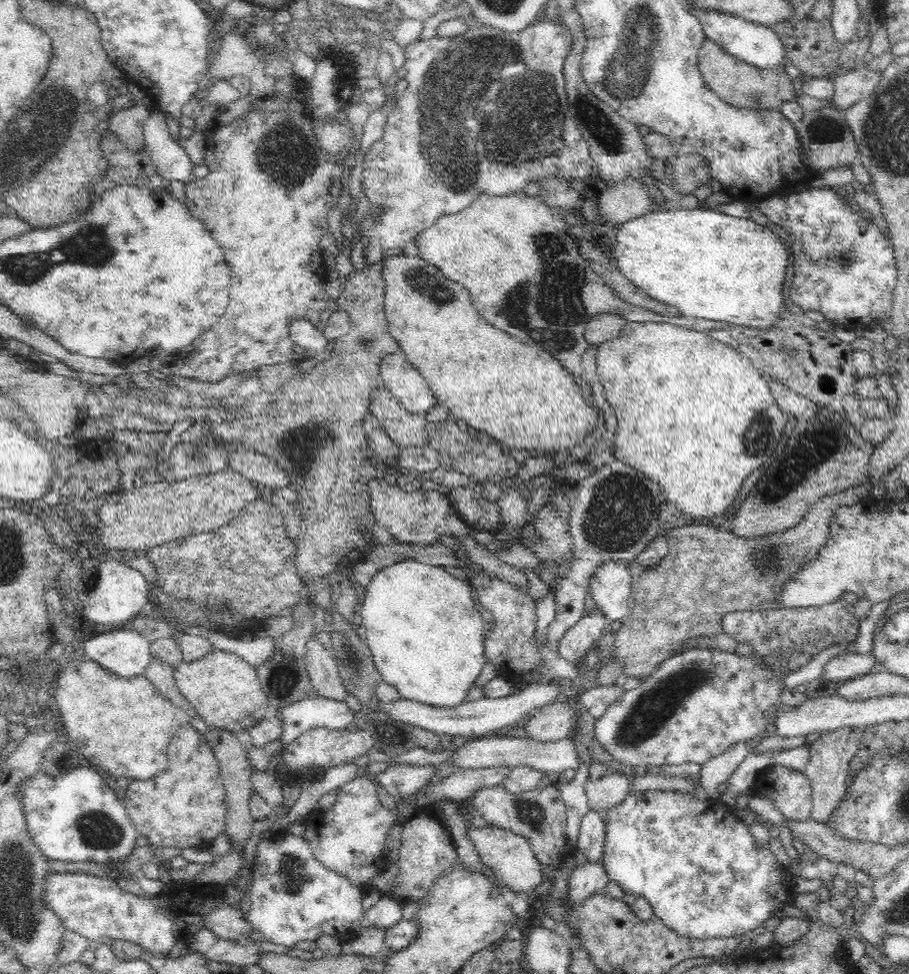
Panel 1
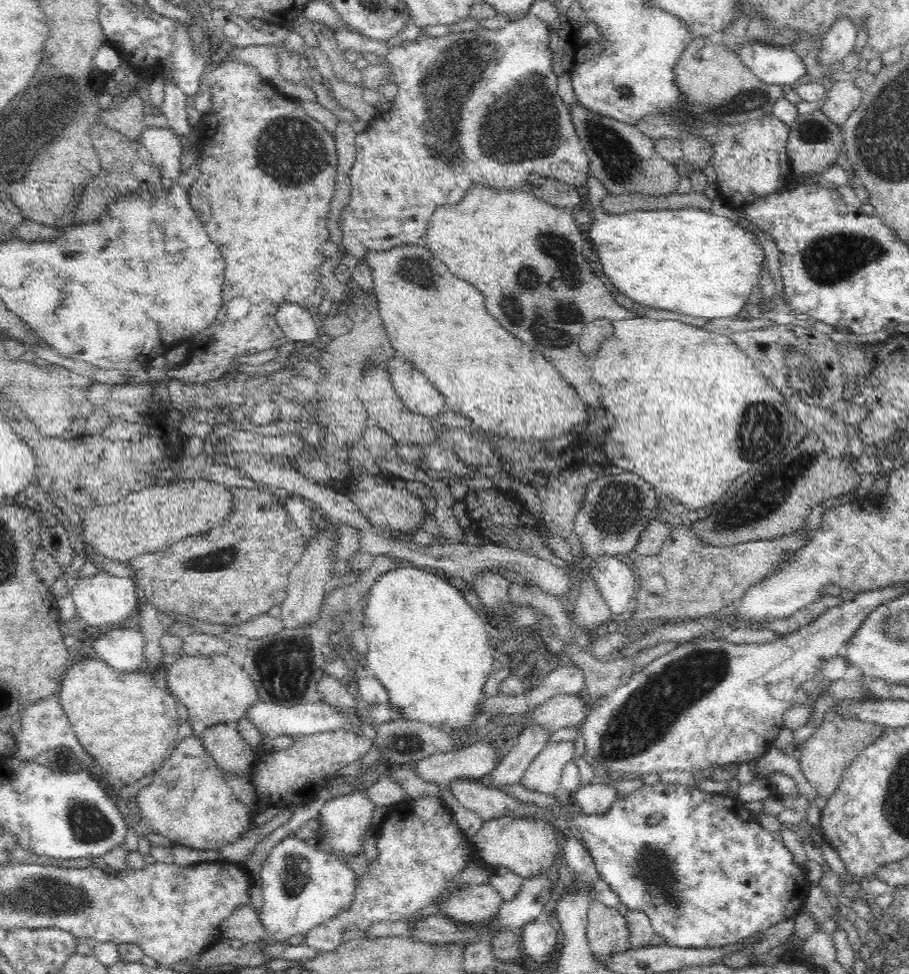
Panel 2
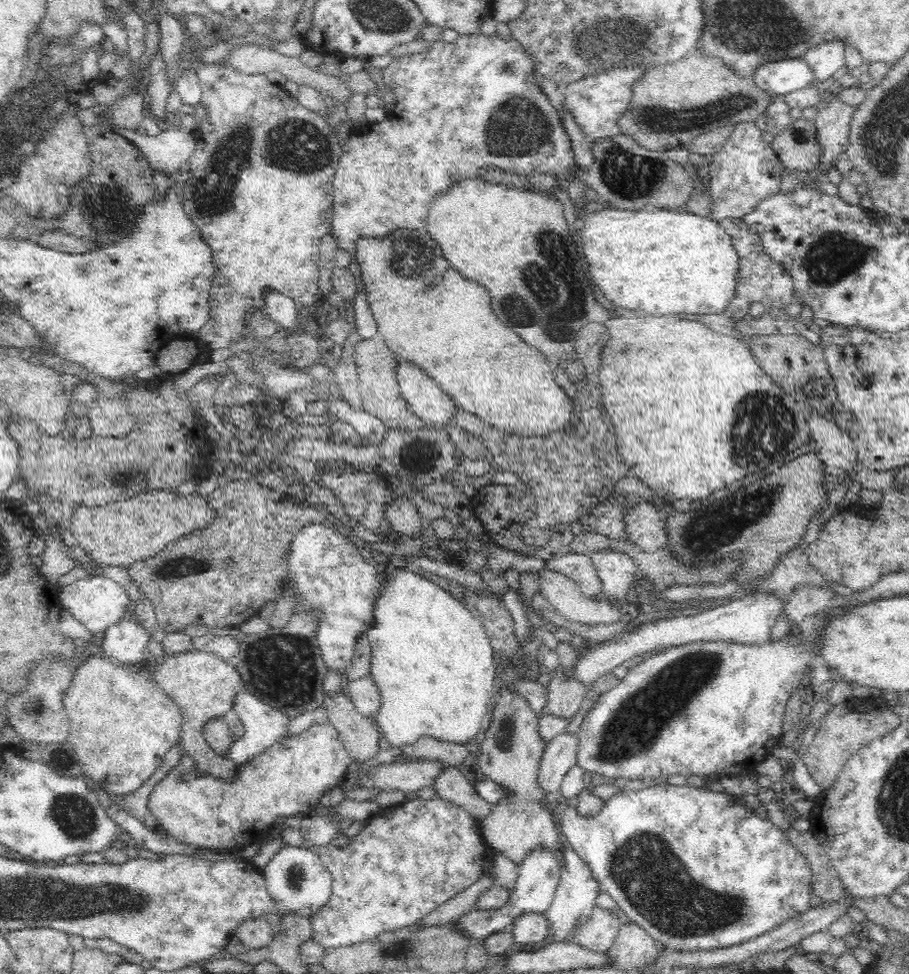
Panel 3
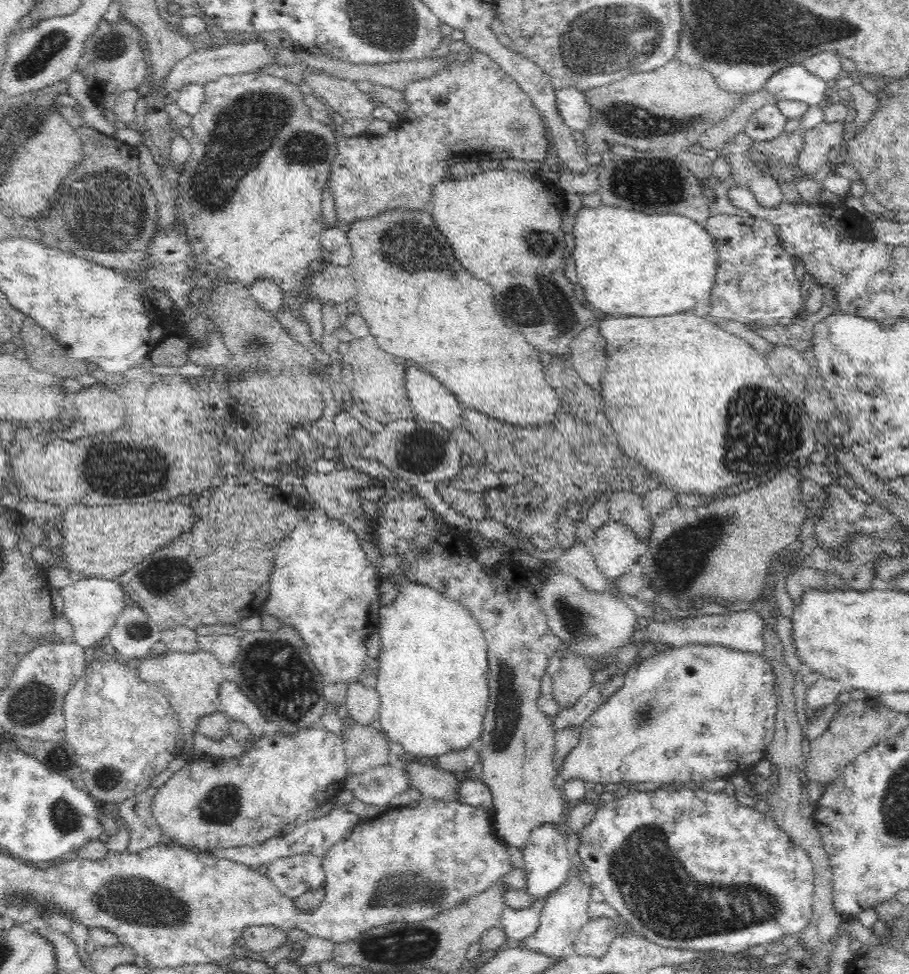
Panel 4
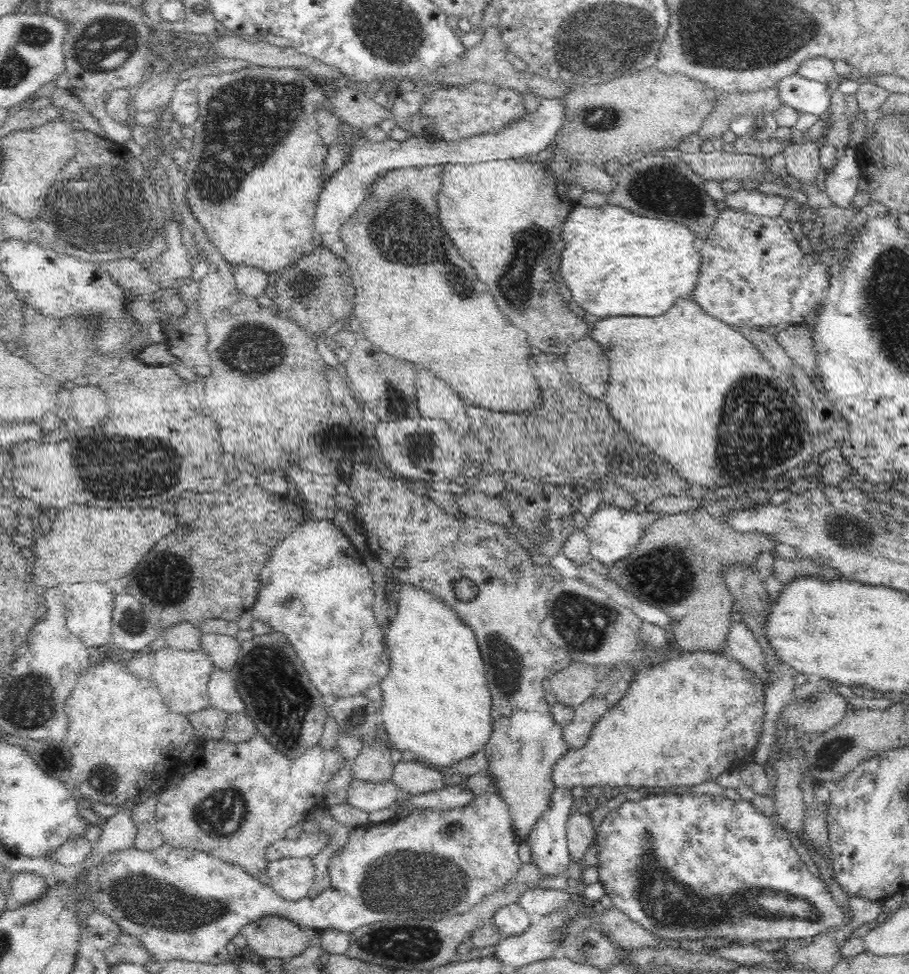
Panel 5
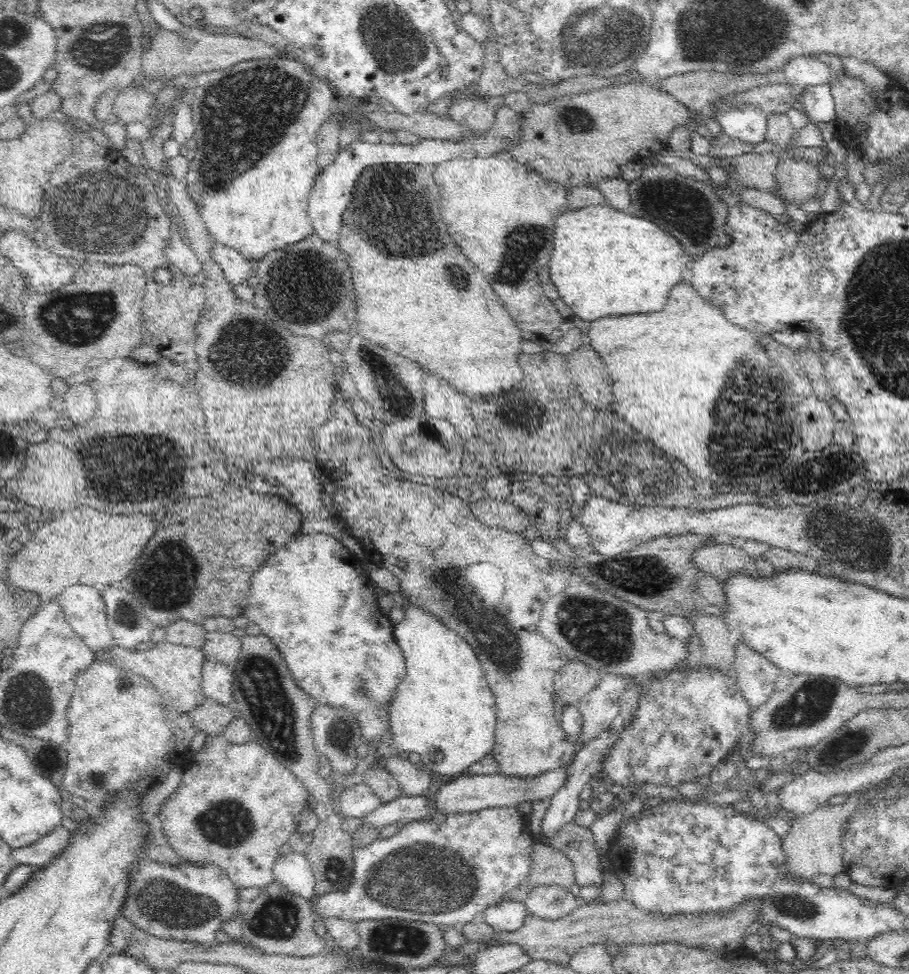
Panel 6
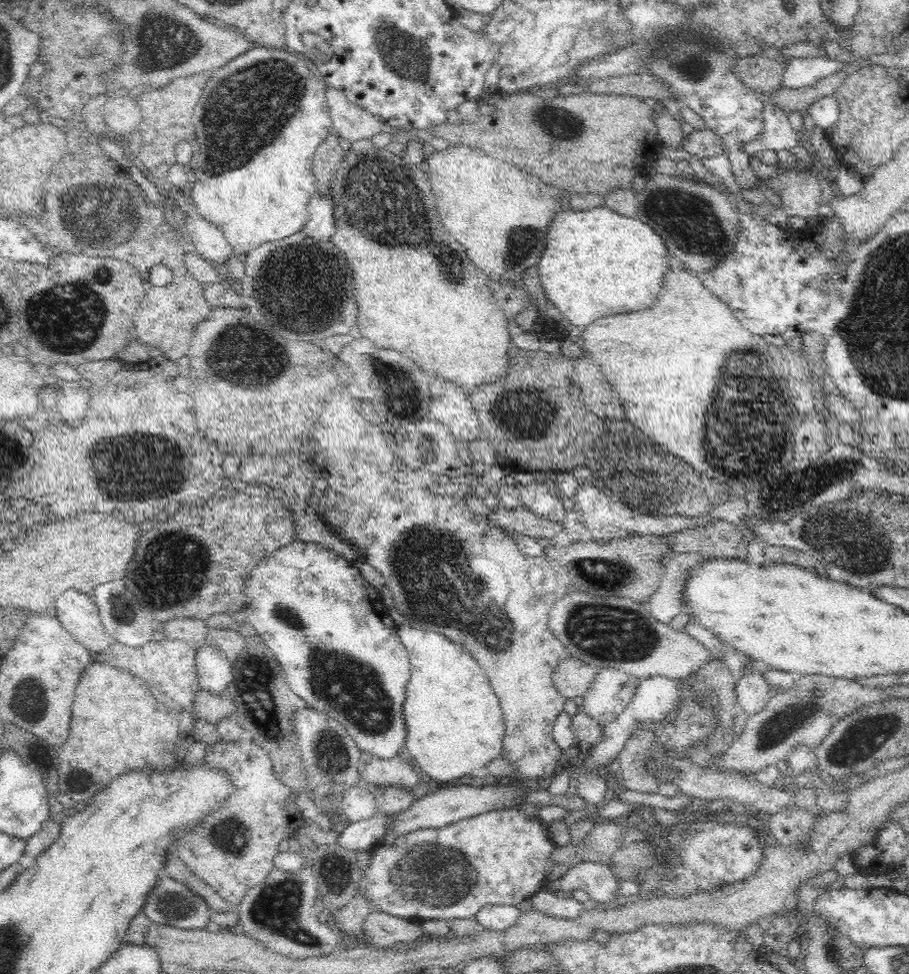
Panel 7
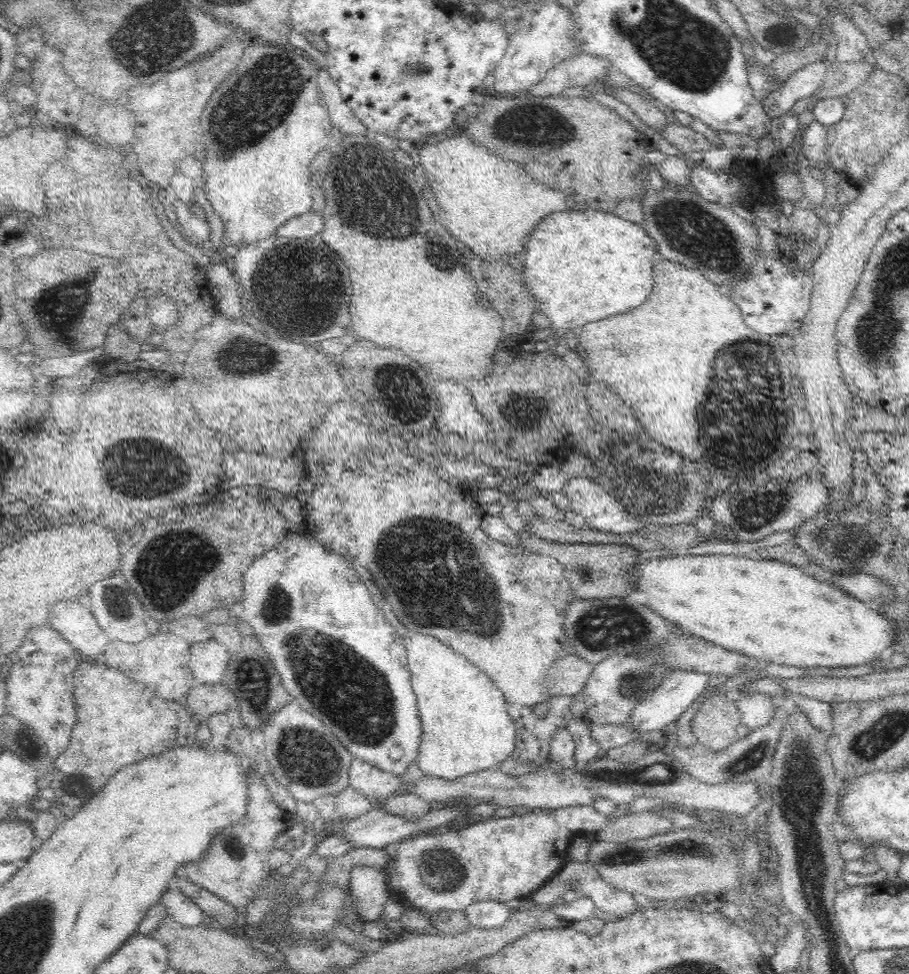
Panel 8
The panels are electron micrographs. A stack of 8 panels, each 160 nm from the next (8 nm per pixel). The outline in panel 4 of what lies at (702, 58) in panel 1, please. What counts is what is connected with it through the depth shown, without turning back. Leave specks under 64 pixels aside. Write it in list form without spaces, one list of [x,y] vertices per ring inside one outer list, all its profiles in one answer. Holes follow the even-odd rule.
[[[674,59],[656,70],[586,89],[585,95],[591,106],[591,127],[577,138],[583,151],[596,161],[600,153],[610,151],[612,144],[678,155],[698,143],[710,127],[725,121],[747,93],[722,90],[711,72]]]

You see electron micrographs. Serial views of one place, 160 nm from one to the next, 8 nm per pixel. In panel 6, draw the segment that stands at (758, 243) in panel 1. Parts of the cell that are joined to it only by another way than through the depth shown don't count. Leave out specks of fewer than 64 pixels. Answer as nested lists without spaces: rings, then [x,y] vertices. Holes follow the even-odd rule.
[[[590,205],[582,210],[564,212],[556,218],[554,228],[554,252],[548,262],[550,280],[558,288],[560,298],[572,308],[573,315],[582,320],[598,320],[614,314],[642,314],[656,312],[666,306],[668,292],[676,282],[688,278],[682,272],[688,262],[694,260],[680,248],[676,238],[660,230],[656,224],[636,216],[628,216],[610,205]]]

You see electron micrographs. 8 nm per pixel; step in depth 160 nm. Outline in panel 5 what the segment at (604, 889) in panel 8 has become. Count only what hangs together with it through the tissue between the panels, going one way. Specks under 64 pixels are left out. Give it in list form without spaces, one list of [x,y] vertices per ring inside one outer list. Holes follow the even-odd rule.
[[[572,812],[567,822],[567,845],[572,862],[584,869],[584,854],[593,844],[596,829],[592,823],[591,813]]]

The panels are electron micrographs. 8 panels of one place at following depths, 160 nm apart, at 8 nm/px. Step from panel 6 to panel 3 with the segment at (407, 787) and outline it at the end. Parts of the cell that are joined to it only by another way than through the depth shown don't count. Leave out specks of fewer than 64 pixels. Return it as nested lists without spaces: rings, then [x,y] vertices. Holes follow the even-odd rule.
[[[444,767],[438,778],[433,780],[433,788],[444,800],[452,801],[464,807],[478,820],[490,814],[493,805],[486,802],[457,767]]]

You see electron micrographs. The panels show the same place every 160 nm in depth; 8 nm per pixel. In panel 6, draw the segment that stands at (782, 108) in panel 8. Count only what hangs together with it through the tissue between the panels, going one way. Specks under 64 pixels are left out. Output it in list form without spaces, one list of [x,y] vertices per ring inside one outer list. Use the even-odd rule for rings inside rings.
[[[813,56],[788,60],[783,66],[787,82],[793,85],[818,86],[832,81],[832,69]]]

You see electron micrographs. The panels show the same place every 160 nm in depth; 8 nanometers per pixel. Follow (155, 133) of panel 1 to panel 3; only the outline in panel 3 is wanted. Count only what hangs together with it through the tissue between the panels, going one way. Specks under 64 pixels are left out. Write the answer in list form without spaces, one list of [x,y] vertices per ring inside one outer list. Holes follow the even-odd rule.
[[[174,126],[160,134],[144,135],[138,141],[145,159],[162,172],[176,172],[196,148],[193,135]]]

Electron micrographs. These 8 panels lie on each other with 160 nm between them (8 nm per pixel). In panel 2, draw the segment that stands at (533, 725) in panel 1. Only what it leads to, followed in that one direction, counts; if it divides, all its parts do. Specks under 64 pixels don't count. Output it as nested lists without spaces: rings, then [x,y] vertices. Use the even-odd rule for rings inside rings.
[[[557,694],[533,710],[534,723],[553,734],[560,728],[575,729],[582,725],[589,709],[583,695]]]

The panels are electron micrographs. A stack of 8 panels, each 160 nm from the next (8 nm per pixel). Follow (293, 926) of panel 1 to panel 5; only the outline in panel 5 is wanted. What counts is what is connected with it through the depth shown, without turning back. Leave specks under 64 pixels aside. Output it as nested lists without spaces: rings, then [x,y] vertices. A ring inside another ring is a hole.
[[[311,857],[269,861],[266,872],[271,879],[271,888],[288,901],[308,897],[315,880],[315,866]]]

